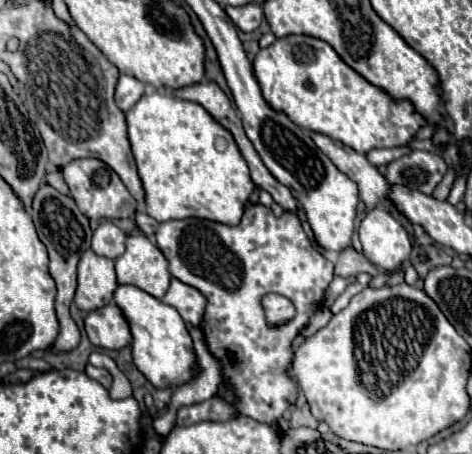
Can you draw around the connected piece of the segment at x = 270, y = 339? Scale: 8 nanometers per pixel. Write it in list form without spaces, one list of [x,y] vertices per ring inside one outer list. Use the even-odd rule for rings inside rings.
[[[252,203],[246,205],[244,217],[236,227],[222,225],[216,221],[206,221],[206,219],[180,219],[180,221],[160,223],[156,231],[156,245],[168,259],[170,275],[190,287],[196,287],[208,299],[204,321],[202,321],[206,345],[208,351],[220,361],[224,379],[238,393],[236,405],[228,405],[226,401],[212,397],[208,401],[182,407],[178,409],[176,423],[194,425],[200,421],[228,421],[236,411],[260,423],[272,423],[278,417],[282,417],[288,411],[288,407],[296,401],[298,395],[296,383],[286,375],[286,369],[292,361],[290,343],[308,323],[312,313],[324,303],[324,291],[332,281],[334,265],[312,249],[304,233],[304,227],[294,213],[284,211],[282,217],[274,217],[272,211],[266,209],[264,205],[252,205]],[[266,293],[282,293],[284,297],[288,297],[296,307],[296,315],[282,325],[268,325],[260,305],[260,299]]]

